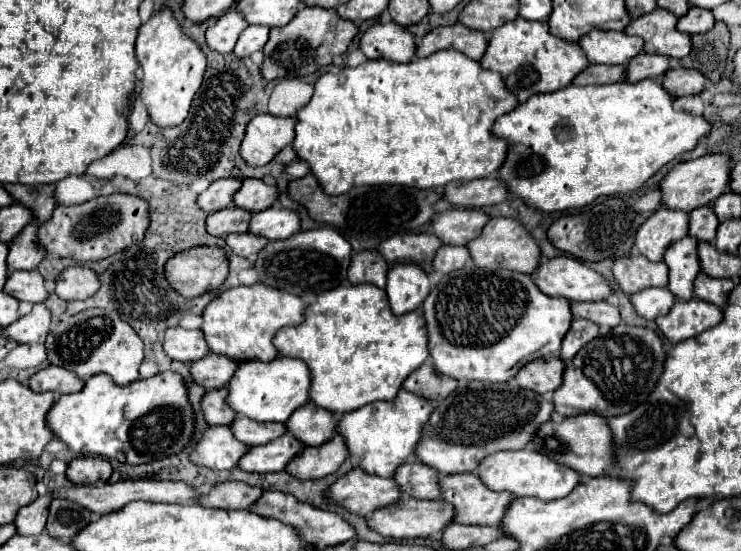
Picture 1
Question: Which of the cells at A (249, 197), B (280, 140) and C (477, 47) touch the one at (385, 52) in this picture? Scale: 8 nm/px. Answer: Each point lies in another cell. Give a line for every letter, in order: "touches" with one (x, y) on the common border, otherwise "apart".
A: apart
B: apart
C: touches (414, 50)

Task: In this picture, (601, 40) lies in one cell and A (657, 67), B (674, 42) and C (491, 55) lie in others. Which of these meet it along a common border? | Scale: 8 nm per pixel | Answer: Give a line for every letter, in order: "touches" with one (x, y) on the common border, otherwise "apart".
A: touches (632, 57)
B: touches (635, 35)
C: touches (582, 53)

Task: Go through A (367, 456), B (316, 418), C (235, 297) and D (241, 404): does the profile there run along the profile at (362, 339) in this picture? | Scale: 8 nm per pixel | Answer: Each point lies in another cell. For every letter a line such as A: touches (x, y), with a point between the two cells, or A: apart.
A: touches (369, 403)
B: touches (323, 407)
C: touches (287, 326)
D: touches (306, 366)

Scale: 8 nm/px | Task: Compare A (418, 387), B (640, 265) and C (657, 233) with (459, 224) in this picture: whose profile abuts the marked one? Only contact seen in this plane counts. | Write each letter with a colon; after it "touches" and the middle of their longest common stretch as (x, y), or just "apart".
A: apart
B: apart
C: apart

